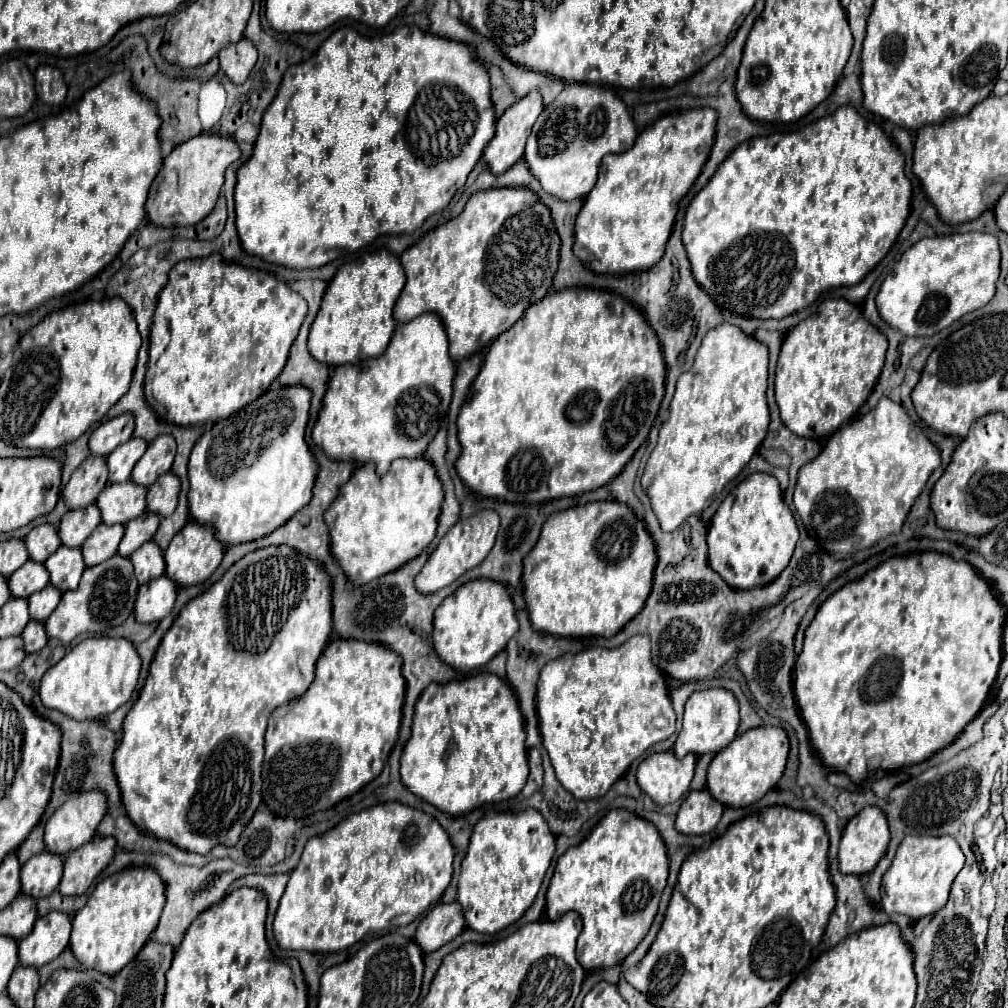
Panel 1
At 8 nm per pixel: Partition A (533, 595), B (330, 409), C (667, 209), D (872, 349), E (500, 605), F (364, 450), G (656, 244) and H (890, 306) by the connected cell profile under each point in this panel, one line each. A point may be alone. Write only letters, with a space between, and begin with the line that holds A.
A
B F
C G
D
E
H

